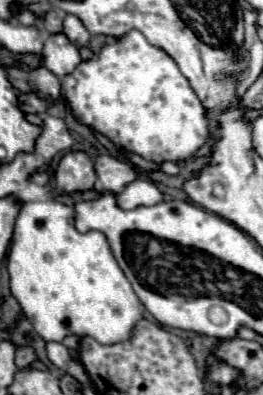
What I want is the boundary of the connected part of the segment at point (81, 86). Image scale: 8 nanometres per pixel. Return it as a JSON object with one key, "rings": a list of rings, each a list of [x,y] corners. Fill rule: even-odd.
{"rings":[[[130,30],[120,38],[108,36],[106,44],[94,58],[82,60],[72,74],[66,74],[62,78],[62,90],[74,118],[80,124],[104,134],[122,150],[138,154],[156,164],[162,164],[166,160],[188,160],[208,140],[210,120],[206,120],[206,108],[202,108],[202,102],[198,100],[194,88],[190,88],[190,82],[186,80],[186,76],[182,76],[174,58],[168,56],[162,48],[152,46],[138,30]]]}

